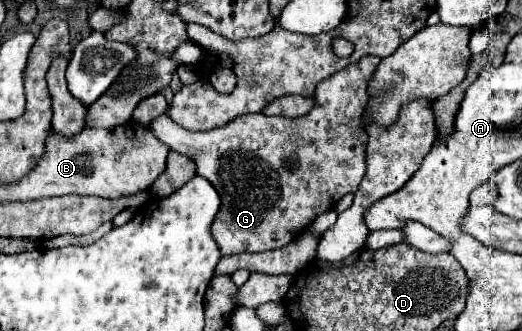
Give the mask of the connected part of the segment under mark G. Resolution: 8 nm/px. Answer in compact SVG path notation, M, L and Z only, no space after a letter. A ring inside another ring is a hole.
M363 56L357 64L351 64L353 70L335 72L331 78L317 84L315 106L303 118L281 118L259 114L243 114L231 120L231 124L213 128L211 132L191 132L181 128L163 114L151 120L149 130L157 140L167 144L171 150L185 154L195 160L197 174L207 178L217 192L221 194L221 210L213 222L213 238L217 240L221 254L241 254L241 252L267 252L287 246L297 238L307 224L319 212L335 208L341 196L357 192L359 182L365 174L365 146L367 134L359 126L359 118L367 104L367 82L371 80L381 58Z

